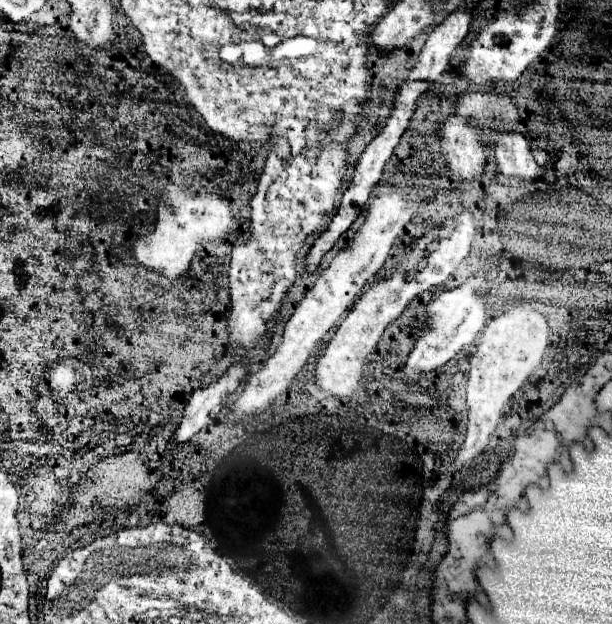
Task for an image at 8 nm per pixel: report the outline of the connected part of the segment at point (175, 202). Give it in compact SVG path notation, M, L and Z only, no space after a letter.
M169 185L167 203L159 205L159 219L153 231L145 237L139 237L133 253L139 263L161 273L169 281L177 283L189 269L193 255L211 239L225 239L235 231L235 217L229 207L229 199L221 193L189 193L185 187Z

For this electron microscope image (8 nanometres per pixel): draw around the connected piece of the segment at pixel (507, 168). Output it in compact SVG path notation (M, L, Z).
M497 131L495 157L503 175L515 175L521 179L533 179L541 173L535 163L527 139L515 131Z

